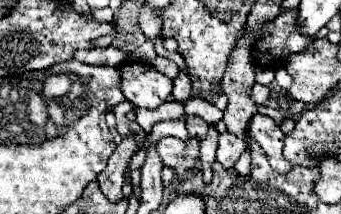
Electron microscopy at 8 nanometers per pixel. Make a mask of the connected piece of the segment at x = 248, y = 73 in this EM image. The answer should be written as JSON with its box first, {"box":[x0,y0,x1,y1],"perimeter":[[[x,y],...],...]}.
{"box":[221,39,257,141],"perimeter":[[[241,39],[241,43],[233,47],[233,55],[229,57],[221,89],[229,97],[229,107],[223,115],[227,131],[239,135],[245,141],[249,141],[247,135],[249,119],[257,115],[257,105],[249,97],[253,81],[255,81],[255,63],[253,59],[249,59],[249,39]]]}

